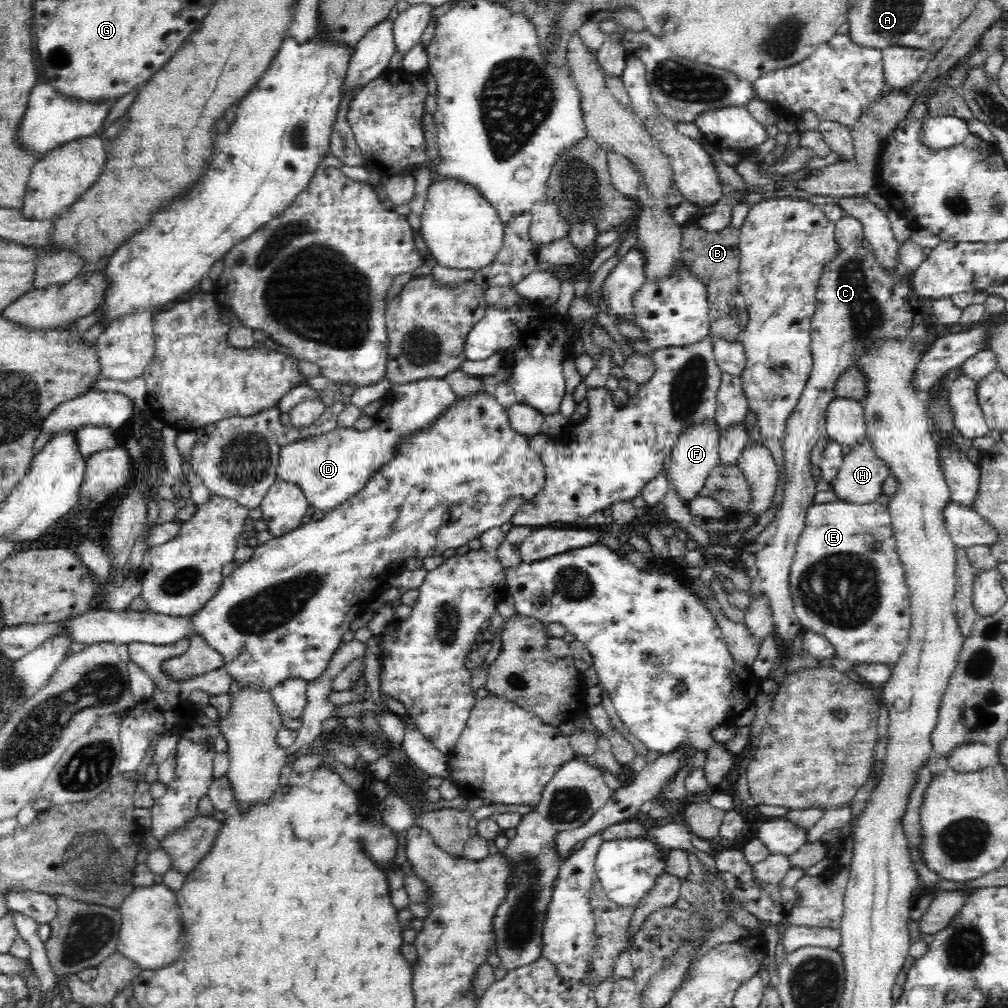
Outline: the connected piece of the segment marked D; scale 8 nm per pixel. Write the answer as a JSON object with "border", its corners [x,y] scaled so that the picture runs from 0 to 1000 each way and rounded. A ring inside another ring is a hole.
{"border":[[[440,374],[419,375],[403,381],[390,381],[378,397],[377,407],[369,413],[371,423],[362,428],[351,424],[330,428],[298,438],[288,438],[277,447],[274,473],[276,477],[288,477],[299,484],[308,502],[320,510],[331,506],[354,490],[377,464],[391,452],[395,437],[407,429],[427,424],[446,401],[452,399],[452,390]]]}

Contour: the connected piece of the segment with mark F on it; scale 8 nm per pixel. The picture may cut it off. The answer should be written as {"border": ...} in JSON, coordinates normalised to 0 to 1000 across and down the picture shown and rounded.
{"border":[[[700,417],[699,420],[688,421],[674,431],[673,437],[666,446],[666,462],[663,468],[667,484],[669,484],[675,497],[680,499],[680,502],[684,502],[684,498],[691,492],[693,486],[700,480],[705,466],[713,461],[713,436],[709,417]]]}

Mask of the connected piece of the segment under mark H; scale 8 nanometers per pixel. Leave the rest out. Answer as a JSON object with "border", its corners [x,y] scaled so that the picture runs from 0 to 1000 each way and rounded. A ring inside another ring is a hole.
{"border":[[[860,434],[837,453],[832,466],[831,472],[828,472],[827,478],[824,478],[822,482],[829,488],[831,496],[849,500],[861,500],[870,496],[870,492],[876,489],[877,478],[885,472],[882,462],[876,456],[872,456],[864,437]]]}

